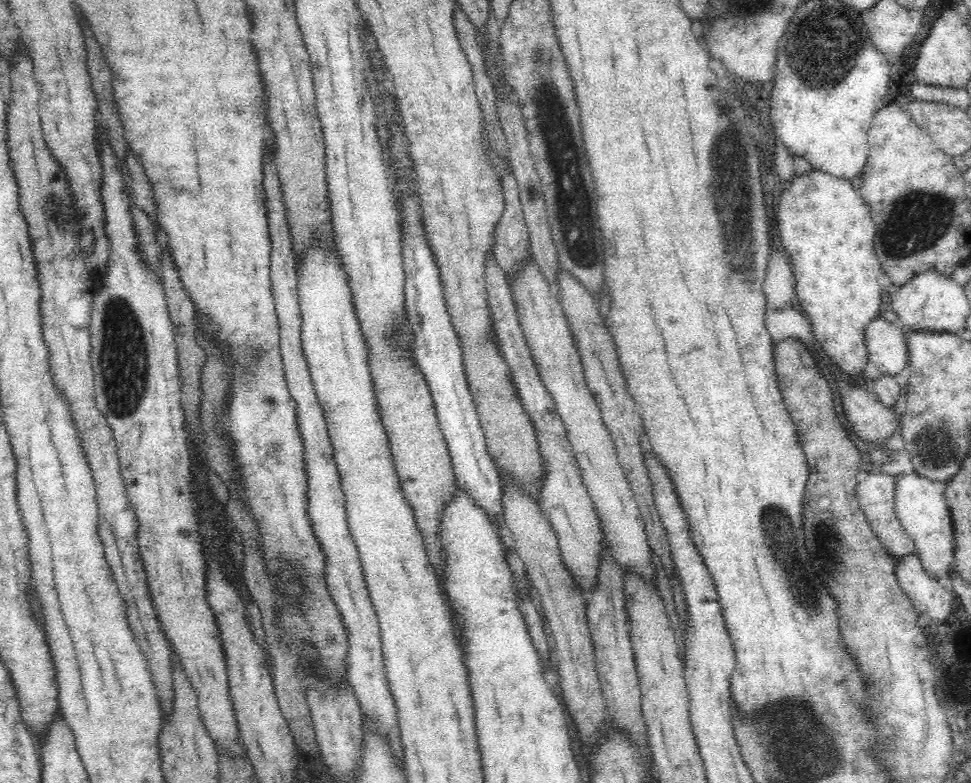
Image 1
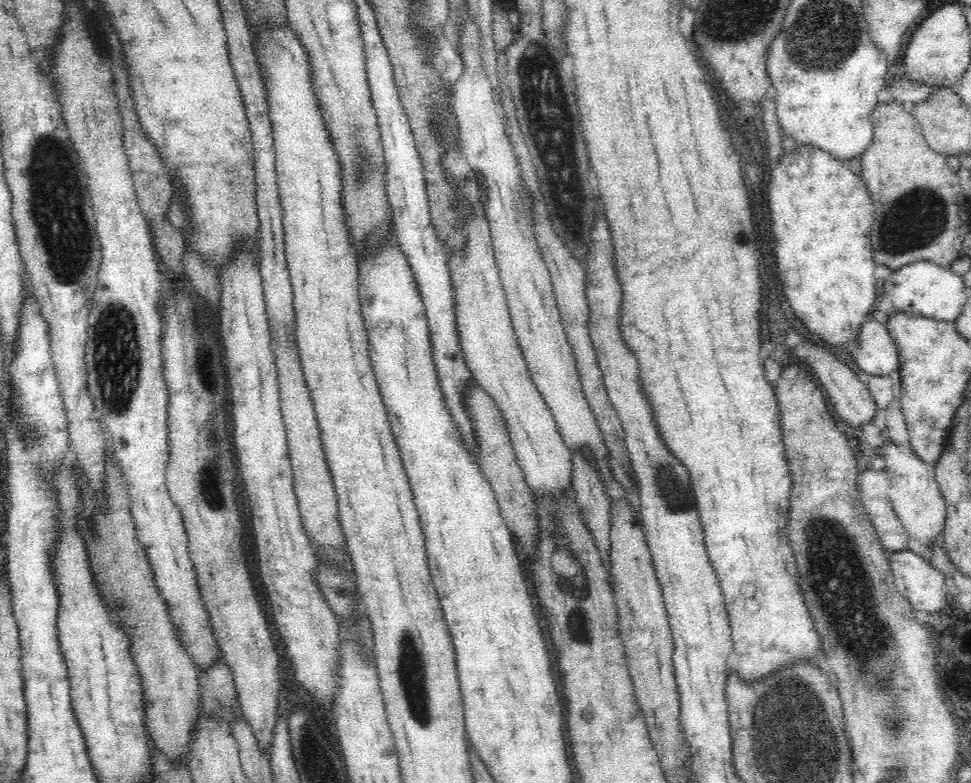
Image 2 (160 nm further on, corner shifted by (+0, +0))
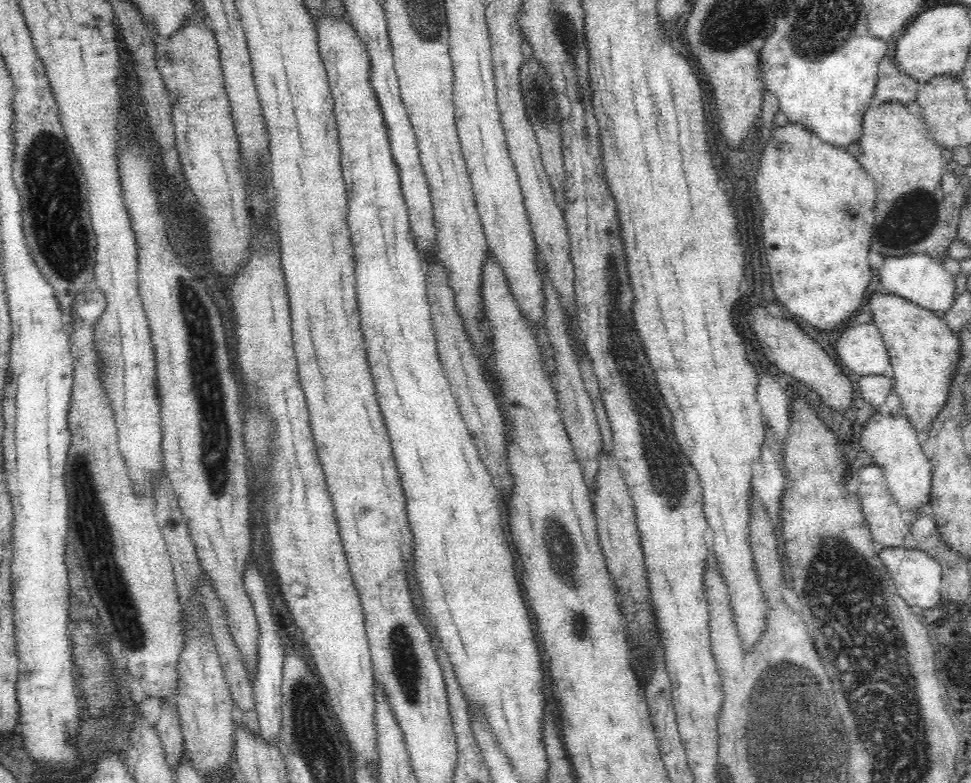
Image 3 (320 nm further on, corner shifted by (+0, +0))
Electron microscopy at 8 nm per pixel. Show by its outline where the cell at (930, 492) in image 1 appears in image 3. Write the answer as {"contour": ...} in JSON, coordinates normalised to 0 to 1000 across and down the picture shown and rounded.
{"contour":[[[902,525],[886,547],[884,570],[896,581],[900,594],[908,598],[913,622],[928,651],[955,651],[960,599],[958,586],[952,580],[950,568],[945,567],[945,552],[938,543],[936,533],[933,529],[906,529]]]}

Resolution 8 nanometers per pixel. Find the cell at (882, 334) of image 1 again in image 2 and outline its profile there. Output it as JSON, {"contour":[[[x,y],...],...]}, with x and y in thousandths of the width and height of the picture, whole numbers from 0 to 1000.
{"contour":[[[894,406],[887,415],[881,434],[875,455],[888,473],[890,483],[895,479],[912,480],[925,471],[925,448],[911,414]]]}

